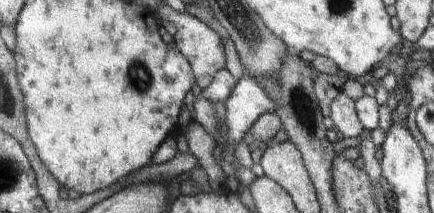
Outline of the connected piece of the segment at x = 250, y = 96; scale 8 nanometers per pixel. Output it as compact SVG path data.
M246 73L236 82L224 105L227 144L243 141L245 134L250 132L250 128L262 114L273 113L276 110L275 103L263 88Z

